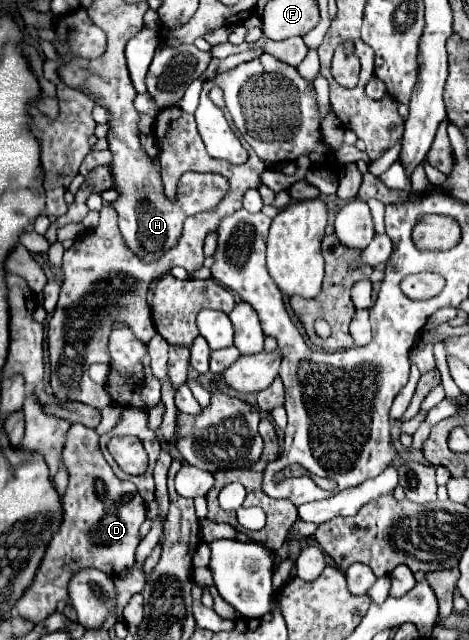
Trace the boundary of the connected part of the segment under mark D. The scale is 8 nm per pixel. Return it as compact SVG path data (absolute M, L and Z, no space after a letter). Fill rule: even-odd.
M72 424L64 444L62 462L68 468L70 482L64 492L64 520L60 530L48 544L34 584L18 600L16 610L32 624L44 622L56 612L58 602L68 602L68 584L72 576L84 568L96 568L110 576L118 576L136 564L136 548L140 544L140 526L146 520L146 504L132 482L120 480L98 446L98 432L84 424ZM96 480L106 482L104 496L96 492Z

